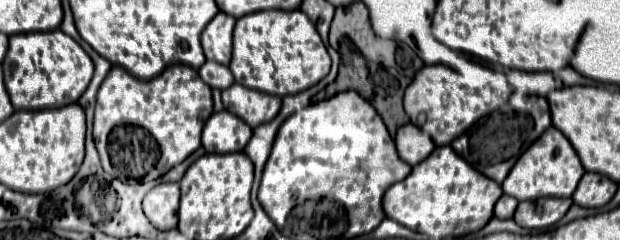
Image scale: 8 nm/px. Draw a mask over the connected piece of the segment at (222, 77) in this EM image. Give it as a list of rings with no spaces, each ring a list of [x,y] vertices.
[[[206,61],[198,69],[198,73],[200,73],[200,79],[214,89],[226,89],[234,83],[234,75],[230,73],[230,69],[226,65],[220,65],[214,61]]]

